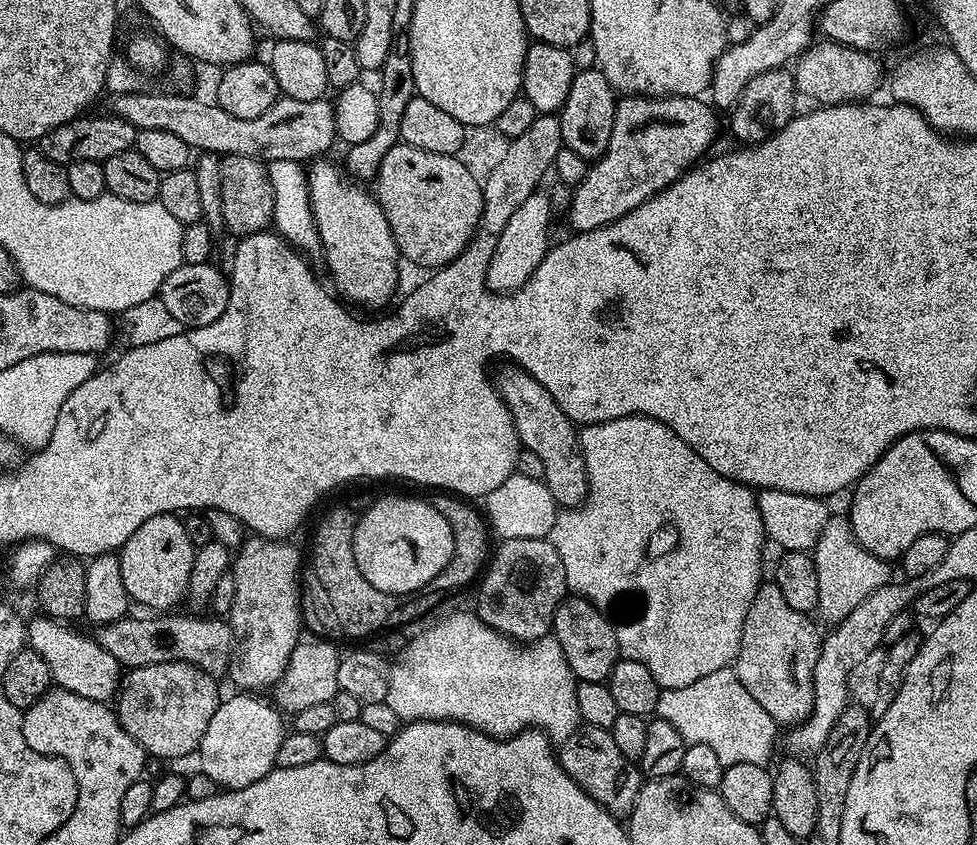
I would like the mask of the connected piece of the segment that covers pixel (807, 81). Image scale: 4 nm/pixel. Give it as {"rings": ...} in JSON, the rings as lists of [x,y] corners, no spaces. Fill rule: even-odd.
{"rings":[[[831,42],[813,43],[795,61],[796,90],[801,97],[809,96],[817,105],[831,106],[845,102],[860,102],[880,84],[880,64],[874,55],[859,48]]]}

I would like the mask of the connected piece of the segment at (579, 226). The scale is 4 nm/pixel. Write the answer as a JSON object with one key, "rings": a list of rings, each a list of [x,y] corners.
{"rings":[[[634,96],[621,97],[616,104],[614,127],[610,146],[589,167],[586,178],[575,185],[572,201],[568,204],[568,224],[573,233],[598,230],[630,210],[634,210],[650,197],[669,188],[697,162],[705,159],[704,151],[716,140],[716,116],[711,103],[700,96]]]}

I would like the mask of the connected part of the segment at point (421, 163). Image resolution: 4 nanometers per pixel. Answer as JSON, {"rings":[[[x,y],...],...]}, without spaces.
{"rings":[[[398,143],[394,146],[394,150],[389,150],[386,154],[386,158],[382,158],[382,166],[377,170],[374,177],[374,195],[377,202],[382,206],[382,210],[386,214],[386,222],[390,222],[390,230],[392,231],[392,237],[396,239],[396,245],[400,248],[400,255],[405,261],[408,260],[412,264],[421,264],[422,267],[428,268],[427,270],[439,270],[446,264],[451,264],[452,259],[459,256],[468,244],[472,241],[472,237],[477,235],[479,224],[482,224],[483,214],[483,190],[481,184],[474,180],[473,175],[469,170],[463,166],[459,161],[457,155],[447,156],[446,154],[430,154],[430,150],[418,150],[418,146],[410,146],[406,143]]]}

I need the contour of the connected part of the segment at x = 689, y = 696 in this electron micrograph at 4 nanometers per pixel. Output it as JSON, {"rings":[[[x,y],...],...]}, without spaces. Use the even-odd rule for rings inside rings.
{"rings":[[[731,667],[714,670],[714,674],[706,674],[706,678],[690,682],[690,686],[663,689],[655,715],[670,722],[682,734],[685,745],[710,746],[726,766],[738,762],[767,765],[772,756],[772,739],[778,731],[776,721],[754,702],[754,694],[742,686]]]}

